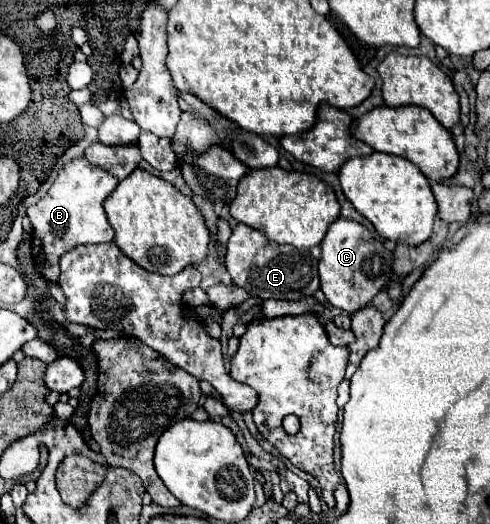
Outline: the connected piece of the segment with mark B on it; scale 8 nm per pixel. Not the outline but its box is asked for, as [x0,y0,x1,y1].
[27,156,119,282]

